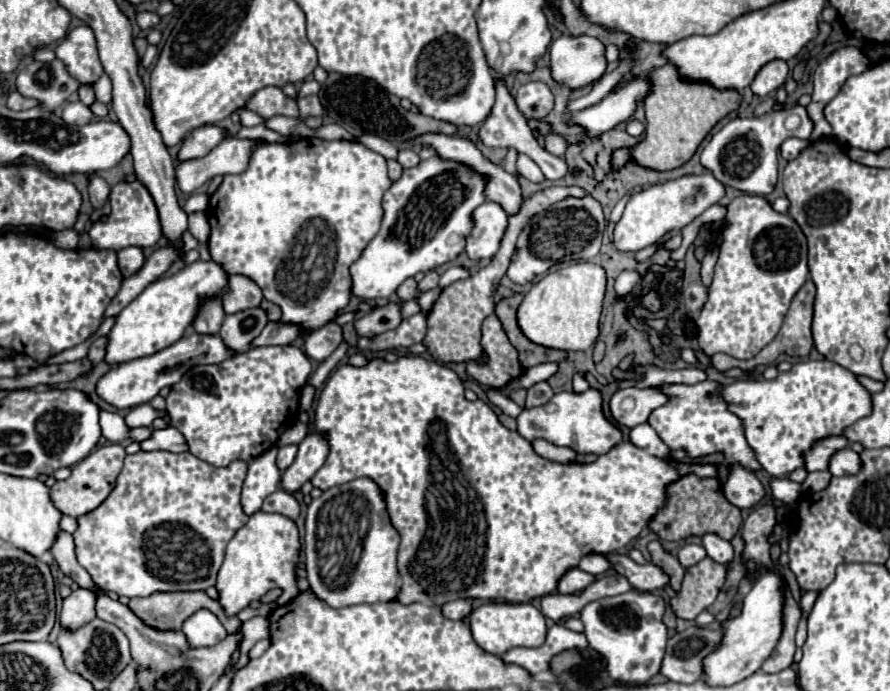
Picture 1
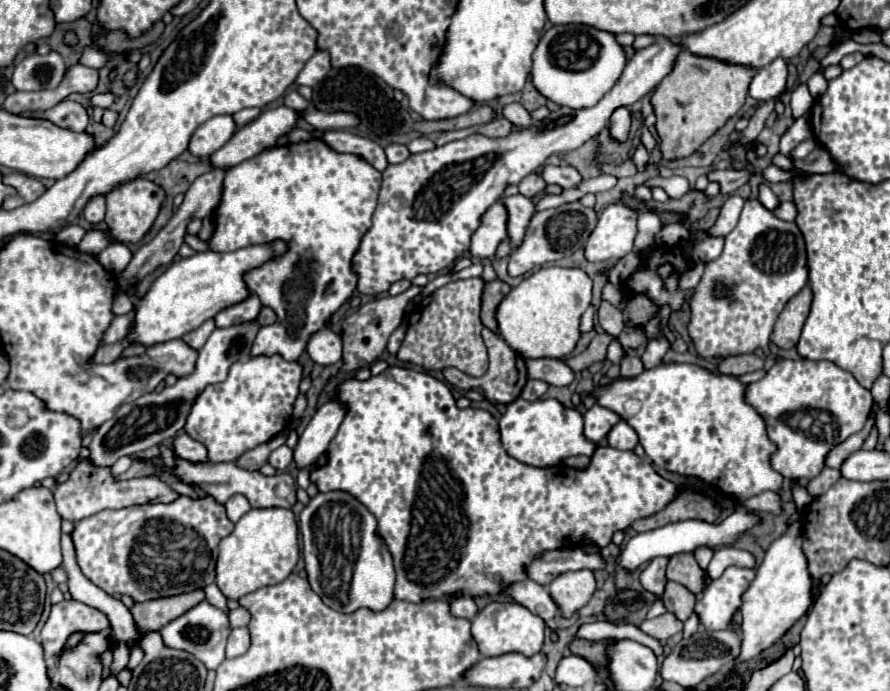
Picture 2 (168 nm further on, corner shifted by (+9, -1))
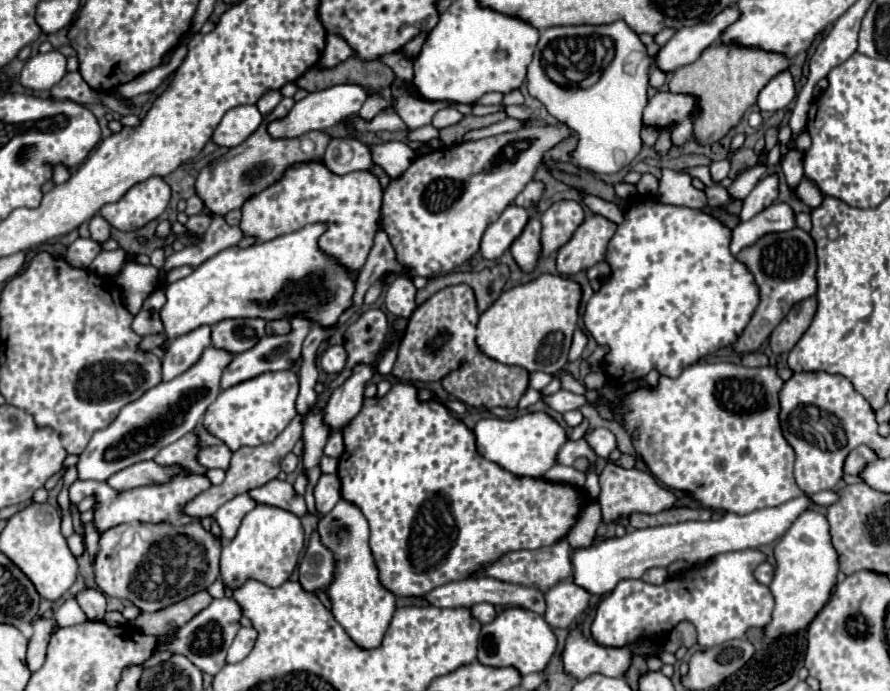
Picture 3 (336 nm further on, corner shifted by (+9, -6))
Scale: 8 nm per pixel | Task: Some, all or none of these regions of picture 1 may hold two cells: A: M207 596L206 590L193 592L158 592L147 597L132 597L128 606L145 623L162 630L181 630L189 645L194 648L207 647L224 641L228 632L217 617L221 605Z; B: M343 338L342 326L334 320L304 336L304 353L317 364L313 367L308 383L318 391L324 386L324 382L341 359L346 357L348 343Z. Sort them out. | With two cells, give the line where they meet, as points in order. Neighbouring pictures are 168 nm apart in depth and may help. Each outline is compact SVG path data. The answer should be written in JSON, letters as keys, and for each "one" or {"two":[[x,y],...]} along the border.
{"A":{"two":[[216,615],[208,608],[199,608],[182,623],[181,629]]},"B":{"two":[[343,339],[330,355],[316,363]]}}

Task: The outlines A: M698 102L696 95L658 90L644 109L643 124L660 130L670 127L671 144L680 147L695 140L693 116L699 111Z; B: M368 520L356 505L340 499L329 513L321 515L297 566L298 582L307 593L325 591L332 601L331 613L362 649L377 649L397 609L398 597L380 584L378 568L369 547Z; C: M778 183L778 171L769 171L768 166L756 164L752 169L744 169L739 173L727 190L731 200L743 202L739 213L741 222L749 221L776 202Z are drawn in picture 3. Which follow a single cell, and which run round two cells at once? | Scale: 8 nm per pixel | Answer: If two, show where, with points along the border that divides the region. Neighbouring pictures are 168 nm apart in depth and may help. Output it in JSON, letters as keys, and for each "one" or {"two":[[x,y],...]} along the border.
{"A":"one","B":{"two":[[316,529],[320,540],[332,551],[335,557],[334,579],[327,587],[327,591]]},"C":{"two":[[768,172],[758,180],[750,192],[741,200]]}}

